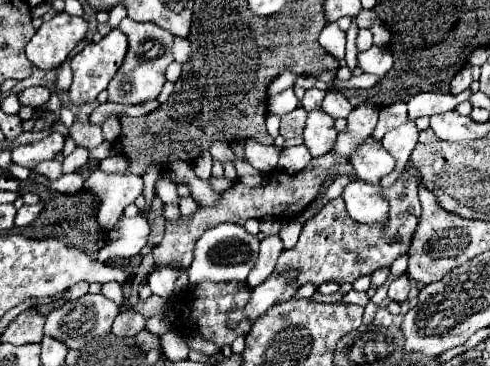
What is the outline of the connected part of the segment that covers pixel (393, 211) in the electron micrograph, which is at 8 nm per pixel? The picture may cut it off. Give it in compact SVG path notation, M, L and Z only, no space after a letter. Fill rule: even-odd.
M405 169L391 187L383 187L381 195L389 201L389 217L381 225L361 225L347 215L341 197L329 201L315 217L311 217L301 231L301 237L293 249L285 249L275 265L275 273L295 271L297 285L313 283L353 283L361 275L371 275L381 267L391 267L391 263L405 255L415 233L421 205L419 205L419 181L411 169Z

